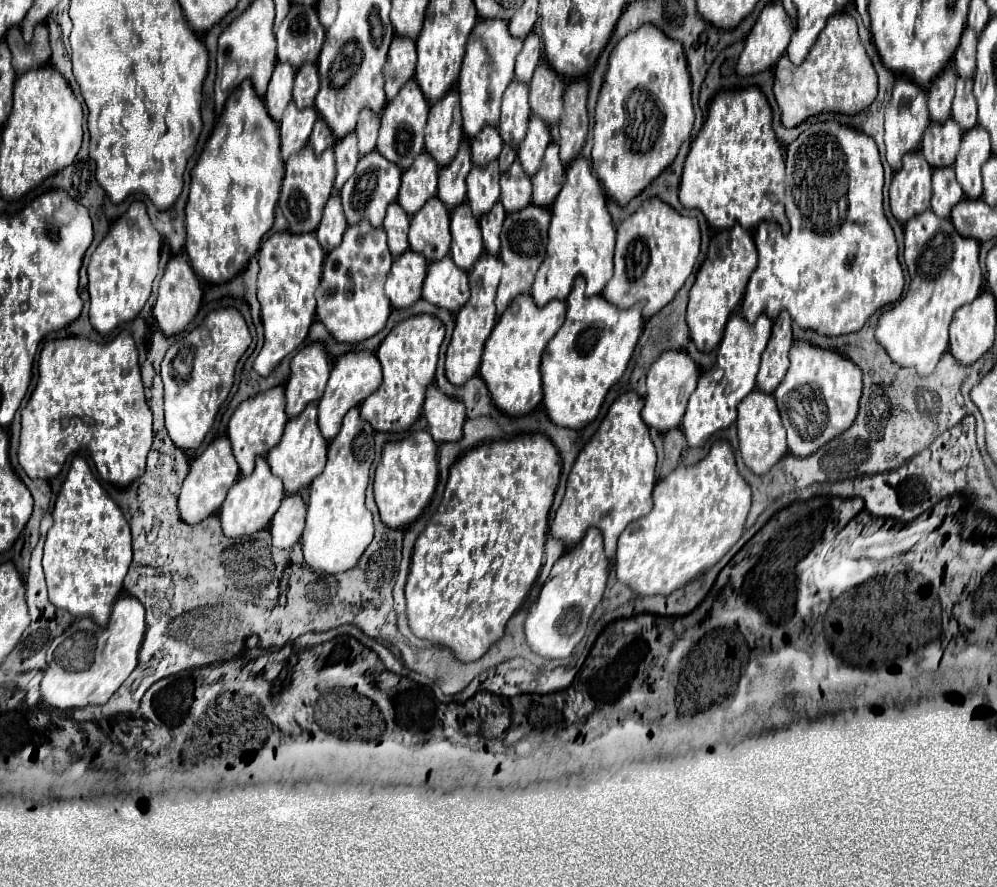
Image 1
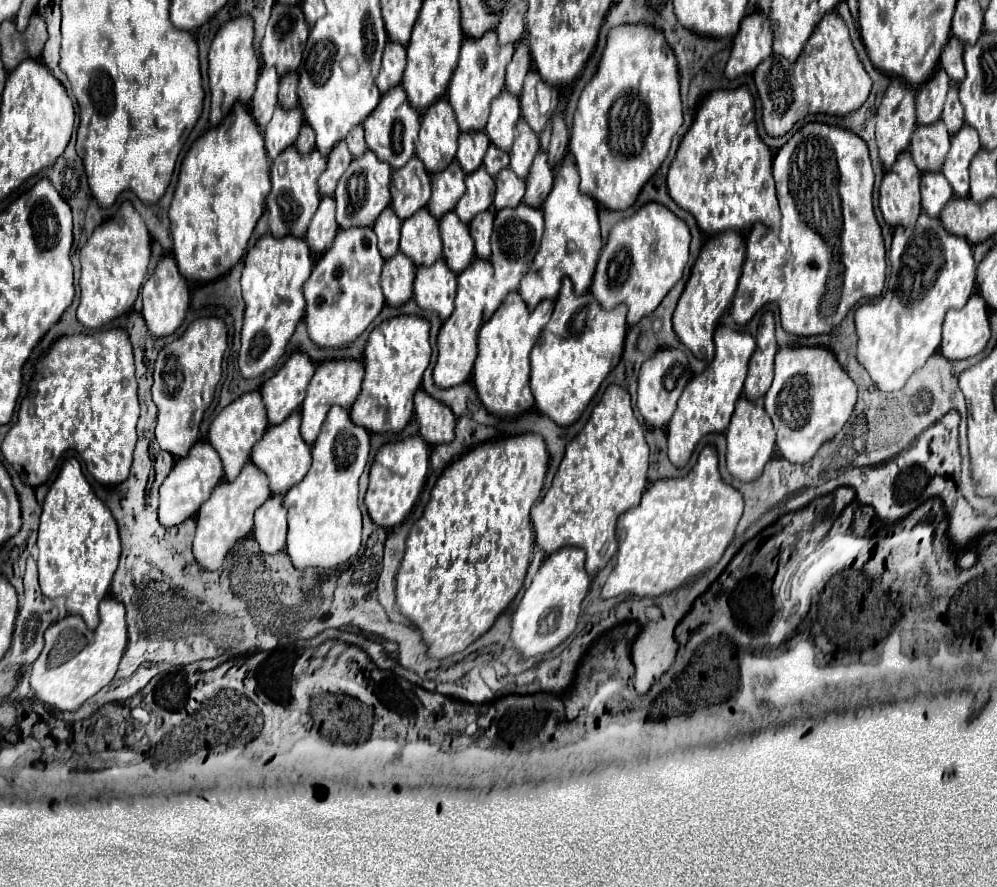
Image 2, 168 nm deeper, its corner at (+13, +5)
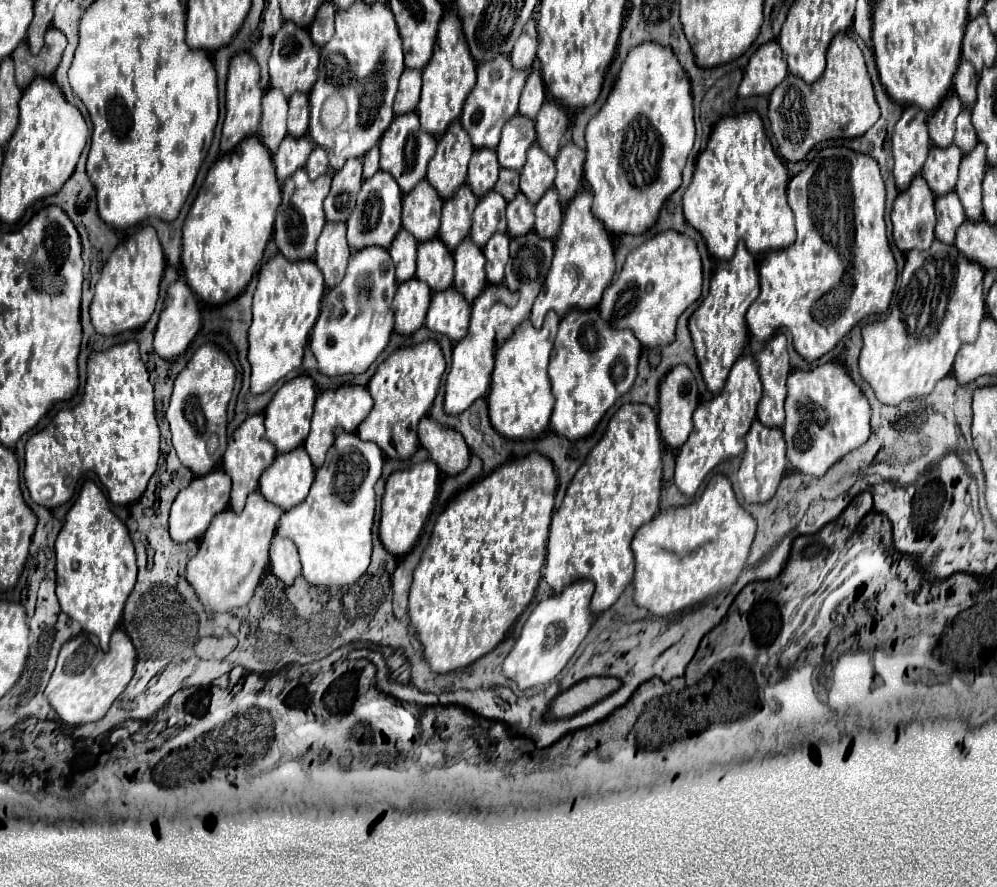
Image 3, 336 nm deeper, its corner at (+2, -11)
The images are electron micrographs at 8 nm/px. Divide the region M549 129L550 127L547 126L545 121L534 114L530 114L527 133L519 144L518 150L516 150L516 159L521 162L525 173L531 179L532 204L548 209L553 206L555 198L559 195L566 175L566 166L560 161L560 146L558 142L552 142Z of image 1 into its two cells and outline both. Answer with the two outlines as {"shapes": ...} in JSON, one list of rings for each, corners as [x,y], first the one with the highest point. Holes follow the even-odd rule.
{"shapes":[[[[530,114],[527,133],[516,150],[516,159],[521,162],[521,166],[529,178],[541,168],[545,150],[552,142],[549,129],[550,127],[545,121]]],[[[558,142],[549,143],[541,163],[541,168],[531,176],[532,204],[548,208],[553,206],[565,181],[566,166],[560,161]]]]}

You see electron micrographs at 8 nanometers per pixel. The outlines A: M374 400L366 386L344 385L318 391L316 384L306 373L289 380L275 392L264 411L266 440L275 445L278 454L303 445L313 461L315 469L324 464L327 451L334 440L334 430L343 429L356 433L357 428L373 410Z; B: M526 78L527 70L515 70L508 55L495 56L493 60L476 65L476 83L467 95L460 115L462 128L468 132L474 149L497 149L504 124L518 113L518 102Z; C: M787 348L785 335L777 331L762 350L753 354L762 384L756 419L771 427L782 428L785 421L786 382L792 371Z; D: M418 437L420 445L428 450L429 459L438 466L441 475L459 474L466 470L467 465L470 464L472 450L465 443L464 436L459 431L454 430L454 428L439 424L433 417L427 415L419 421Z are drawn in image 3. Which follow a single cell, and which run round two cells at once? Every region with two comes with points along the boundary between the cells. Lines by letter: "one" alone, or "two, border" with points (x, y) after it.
A: two, border (319, 392), (315, 398), (309, 429), (302, 444)
B: one
C: one
D: one

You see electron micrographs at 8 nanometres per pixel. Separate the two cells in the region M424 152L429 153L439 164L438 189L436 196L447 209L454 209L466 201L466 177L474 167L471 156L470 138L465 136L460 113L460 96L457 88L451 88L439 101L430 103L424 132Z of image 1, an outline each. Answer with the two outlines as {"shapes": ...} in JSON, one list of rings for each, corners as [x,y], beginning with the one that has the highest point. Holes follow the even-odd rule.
{"shapes":[[[[451,88],[439,101],[429,105],[424,152],[435,159],[439,168],[445,167],[456,157],[464,136],[460,96],[457,88]]],[[[464,136],[453,161],[439,168],[436,196],[443,201],[447,209],[452,210],[466,201],[466,177],[473,167],[470,138]]]]}

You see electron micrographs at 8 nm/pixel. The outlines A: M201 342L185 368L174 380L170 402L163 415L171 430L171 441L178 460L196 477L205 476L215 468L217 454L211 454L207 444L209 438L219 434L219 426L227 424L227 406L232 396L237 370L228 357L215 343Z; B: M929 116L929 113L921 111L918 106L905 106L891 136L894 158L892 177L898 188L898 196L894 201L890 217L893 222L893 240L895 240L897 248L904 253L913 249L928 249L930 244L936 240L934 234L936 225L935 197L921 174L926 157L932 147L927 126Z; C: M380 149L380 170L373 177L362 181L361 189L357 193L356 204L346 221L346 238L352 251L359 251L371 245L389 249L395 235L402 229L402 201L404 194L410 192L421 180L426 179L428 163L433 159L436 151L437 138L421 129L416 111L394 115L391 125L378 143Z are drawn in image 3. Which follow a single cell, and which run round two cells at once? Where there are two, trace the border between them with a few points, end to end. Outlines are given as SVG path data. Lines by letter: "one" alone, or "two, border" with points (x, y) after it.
A: one
B: two, border (920, 174), (917, 174), (907, 187), (898, 191)
C: two, border (380, 169), (386, 171), (404, 193)

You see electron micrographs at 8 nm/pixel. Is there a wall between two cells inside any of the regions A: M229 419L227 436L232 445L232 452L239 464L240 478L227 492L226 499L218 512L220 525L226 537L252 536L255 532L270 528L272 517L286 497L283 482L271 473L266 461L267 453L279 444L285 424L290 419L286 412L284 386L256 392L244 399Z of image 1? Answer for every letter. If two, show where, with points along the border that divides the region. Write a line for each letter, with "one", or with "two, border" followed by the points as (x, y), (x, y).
A: two, border (265, 457), (258, 455), (254, 459), (252, 470), (246, 475), (241, 475)

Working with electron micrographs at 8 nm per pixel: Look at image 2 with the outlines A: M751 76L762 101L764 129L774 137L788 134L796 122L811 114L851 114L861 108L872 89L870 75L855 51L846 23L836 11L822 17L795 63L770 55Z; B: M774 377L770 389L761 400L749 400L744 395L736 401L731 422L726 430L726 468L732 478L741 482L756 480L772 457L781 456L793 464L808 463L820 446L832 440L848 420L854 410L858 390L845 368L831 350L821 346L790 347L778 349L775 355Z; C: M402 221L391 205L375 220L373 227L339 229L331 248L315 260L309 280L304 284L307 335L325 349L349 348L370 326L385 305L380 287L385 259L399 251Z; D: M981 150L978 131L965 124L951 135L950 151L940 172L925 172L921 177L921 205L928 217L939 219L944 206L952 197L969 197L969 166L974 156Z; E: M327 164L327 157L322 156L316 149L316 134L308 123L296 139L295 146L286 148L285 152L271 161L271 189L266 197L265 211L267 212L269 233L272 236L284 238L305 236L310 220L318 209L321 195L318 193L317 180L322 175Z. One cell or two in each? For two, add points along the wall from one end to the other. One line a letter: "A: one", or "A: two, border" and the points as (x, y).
A: one
B: two, border (763, 399), (763, 407), (771, 420), (775, 433), (774, 446), (776, 454)
C: two, border (373, 227), (377, 250), (385, 258)
D: two, border (941, 171), (948, 183), (954, 195)
E: two, border (295, 146), (295, 149), (301, 155), (305, 155), (314, 149), (316, 150)

